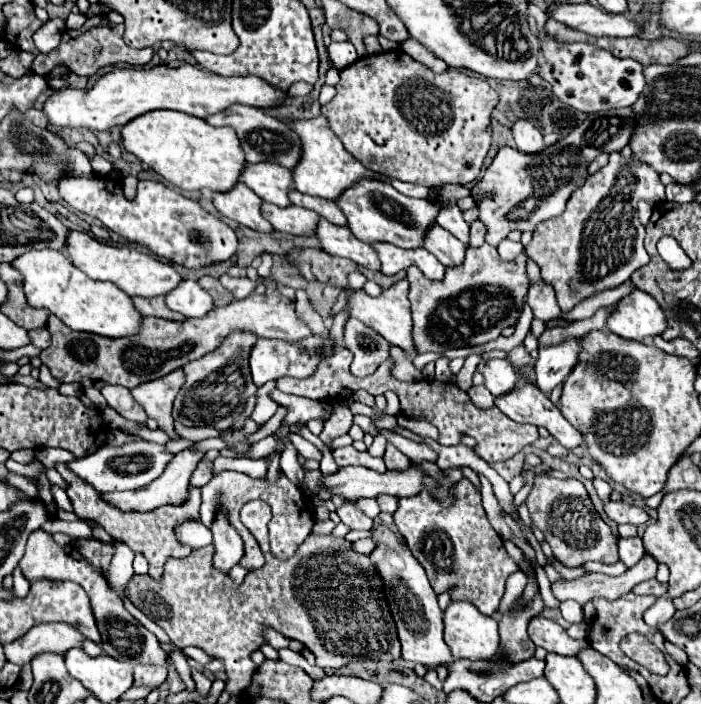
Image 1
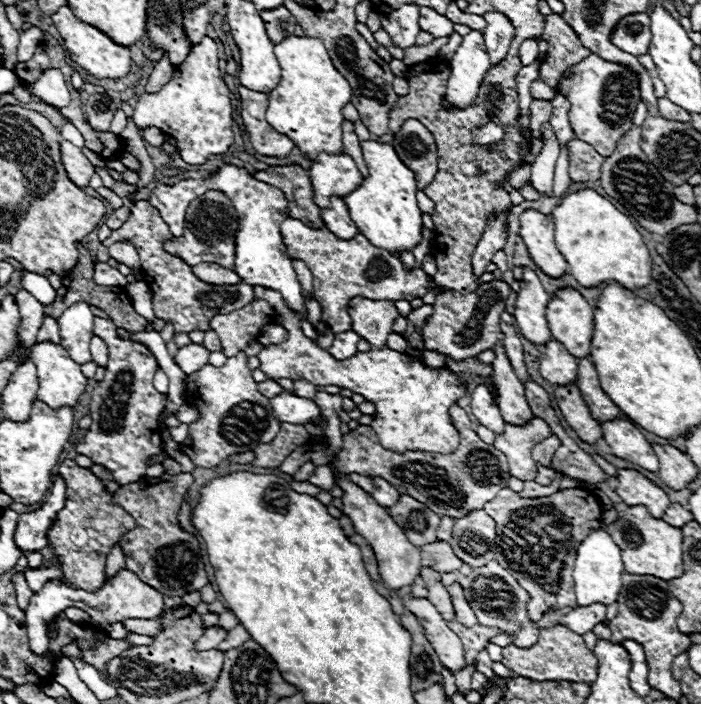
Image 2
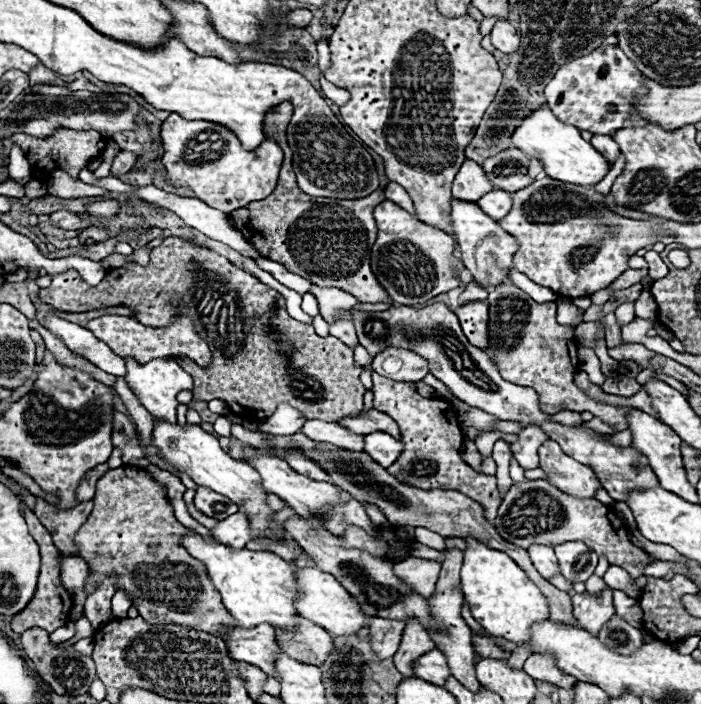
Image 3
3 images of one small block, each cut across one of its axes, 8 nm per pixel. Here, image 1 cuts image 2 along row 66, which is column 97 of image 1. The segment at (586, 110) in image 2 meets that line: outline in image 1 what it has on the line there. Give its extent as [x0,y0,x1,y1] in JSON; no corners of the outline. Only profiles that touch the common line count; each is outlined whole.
[18,530,166,666]

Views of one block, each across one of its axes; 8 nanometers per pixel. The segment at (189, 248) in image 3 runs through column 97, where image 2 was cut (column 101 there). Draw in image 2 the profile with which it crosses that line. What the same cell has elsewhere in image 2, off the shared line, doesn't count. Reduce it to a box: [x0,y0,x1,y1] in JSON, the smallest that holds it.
[44,244,148,332]

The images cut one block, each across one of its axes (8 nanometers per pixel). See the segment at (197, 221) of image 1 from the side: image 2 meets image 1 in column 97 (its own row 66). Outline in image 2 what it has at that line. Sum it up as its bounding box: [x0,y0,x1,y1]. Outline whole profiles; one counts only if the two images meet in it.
[132,36,234,164]

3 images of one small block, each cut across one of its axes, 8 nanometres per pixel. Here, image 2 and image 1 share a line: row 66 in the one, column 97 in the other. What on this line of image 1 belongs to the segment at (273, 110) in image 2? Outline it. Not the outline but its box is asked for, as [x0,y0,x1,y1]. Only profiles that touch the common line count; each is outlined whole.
[12,250,144,338]

